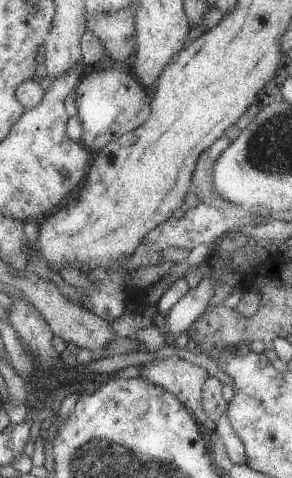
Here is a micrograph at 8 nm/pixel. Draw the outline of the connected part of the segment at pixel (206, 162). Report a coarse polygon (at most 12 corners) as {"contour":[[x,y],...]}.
{"contour":[[223,135],[202,151],[189,189],[201,203],[220,210],[231,203],[214,192],[210,173],[229,141]]}

